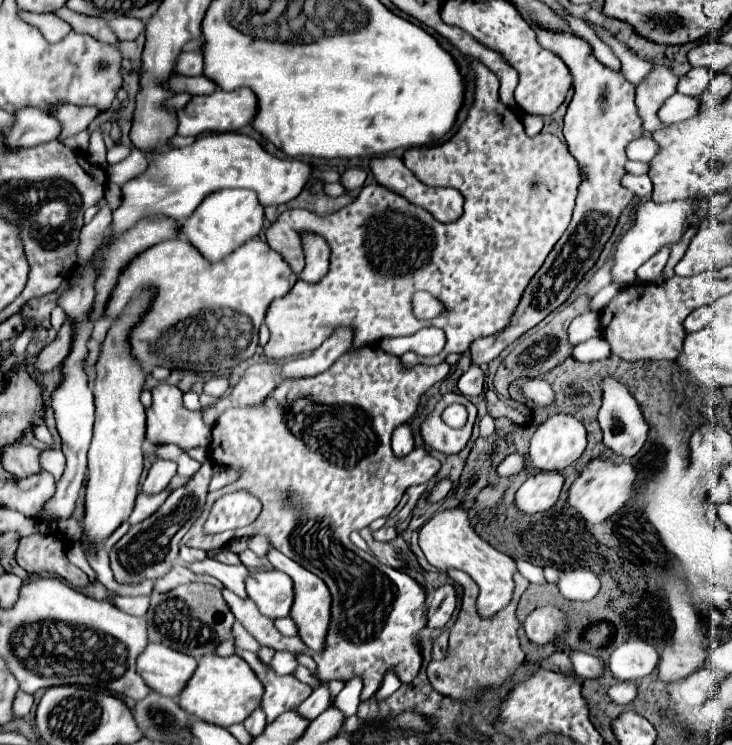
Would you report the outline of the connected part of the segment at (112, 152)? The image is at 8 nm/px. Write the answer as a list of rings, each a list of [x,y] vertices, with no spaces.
[[[115,142],[109,150],[107,150],[107,162],[109,164],[115,164],[115,162],[121,162],[123,158],[127,158],[131,152],[131,146],[125,144],[125,142]]]

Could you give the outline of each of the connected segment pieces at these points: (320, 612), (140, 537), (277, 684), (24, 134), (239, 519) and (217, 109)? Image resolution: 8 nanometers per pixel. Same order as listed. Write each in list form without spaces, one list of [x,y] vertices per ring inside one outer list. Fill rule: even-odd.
[[[275,548],[269,550],[267,560],[271,562],[273,568],[279,568],[281,572],[287,572],[293,578],[293,584],[295,584],[295,602],[293,602],[293,608],[291,608],[291,618],[295,620],[295,624],[299,628],[301,640],[313,652],[323,652],[325,638],[327,638],[327,630],[329,630],[329,622],[331,622],[331,592],[329,592],[327,584],[317,574],[309,572],[299,562],[291,560],[289,556],[285,556],[283,552],[279,552]]]
[[[207,458],[203,462],[201,470],[195,476],[191,476],[183,486],[173,490],[169,494],[169,498],[165,500],[165,504],[155,514],[151,514],[147,520],[131,526],[129,532],[111,548],[111,552],[109,552],[111,570],[115,572],[115,578],[119,582],[137,584],[145,578],[155,580],[171,570],[173,562],[179,560],[181,538],[193,526],[193,522],[199,518],[199,514],[205,506],[205,498],[209,492],[209,482],[215,474],[215,466],[217,466],[215,460]],[[155,572],[159,572],[159,574],[155,574]]]
[[[235,648],[235,652],[255,670],[255,674],[263,680],[265,694],[261,708],[267,714],[267,722],[271,724],[279,714],[297,708],[313,690],[309,684],[299,682],[293,674],[279,676],[271,670],[271,666],[263,664],[257,656],[257,652],[247,652],[241,648]]]
[[[23,108],[23,112],[15,112],[15,116],[19,116],[19,124],[11,128],[7,146],[39,146],[57,140],[61,134],[61,122],[37,108]]]
[[[247,492],[227,494],[213,504],[211,514],[205,522],[205,532],[215,534],[247,526],[259,516],[259,512],[261,512],[261,502],[255,496]]]
[[[219,88],[217,92],[209,96],[195,96],[185,108],[177,112],[177,118],[179,118],[177,134],[179,136],[199,136],[205,132],[233,132],[233,130],[239,130],[251,124],[255,114],[257,114],[257,96],[253,94],[253,90],[239,88],[233,92],[225,92]]]

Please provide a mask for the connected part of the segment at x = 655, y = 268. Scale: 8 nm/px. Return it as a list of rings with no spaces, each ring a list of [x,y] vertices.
[[[665,246],[661,248],[657,254],[653,254],[639,270],[637,270],[637,278],[641,282],[653,282],[657,280],[661,274],[663,274],[663,268],[669,260],[669,254],[671,254],[671,246]]]

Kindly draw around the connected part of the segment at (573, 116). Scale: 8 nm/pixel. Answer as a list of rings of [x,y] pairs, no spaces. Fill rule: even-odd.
[[[531,24],[531,28],[537,32],[539,44],[555,52],[573,74],[575,94],[565,114],[563,134],[567,138],[569,152],[577,156],[583,168],[585,182],[579,190],[577,206],[573,210],[573,220],[569,228],[553,246],[541,270],[529,282],[511,324],[503,332],[471,344],[471,352],[483,352],[481,362],[495,360],[513,340],[517,340],[521,334],[537,326],[547,314],[551,314],[569,298],[569,294],[585,276],[585,272],[597,262],[605,242],[613,234],[621,210],[635,198],[635,194],[623,188],[619,182],[619,178],[625,174],[623,170],[623,164],[627,162],[625,146],[643,134],[641,118],[635,108],[635,86],[629,80],[625,80],[621,72],[611,70],[601,62],[597,62],[591,46],[583,38],[571,32],[541,30],[535,24]]]

